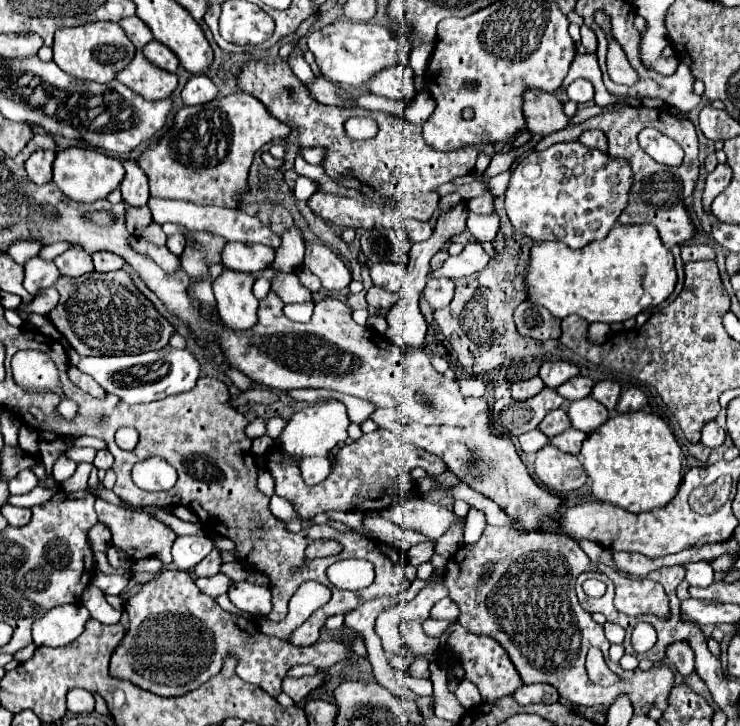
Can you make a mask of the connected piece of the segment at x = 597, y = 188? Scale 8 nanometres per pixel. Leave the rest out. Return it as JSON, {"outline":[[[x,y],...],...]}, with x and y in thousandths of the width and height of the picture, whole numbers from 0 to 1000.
{"outline":[[[757,196],[732,209],[714,209],[703,220],[684,259],[684,292],[697,320],[724,333],[757,331],[770,342],[786,342],[822,322],[846,284],[851,256],[854,234],[849,223],[830,220],[784,196]]]}

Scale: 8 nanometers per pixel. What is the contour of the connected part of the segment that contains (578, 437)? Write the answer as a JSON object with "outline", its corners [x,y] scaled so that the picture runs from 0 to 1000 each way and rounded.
{"outline":[[[770,590],[770,592],[759,595],[757,601],[746,603],[743,609],[746,609],[754,620],[759,620],[759,623],[768,623],[768,625],[781,625],[781,623],[784,623],[784,617],[786,617],[789,603],[792,603],[792,598],[789,598],[789,595]]]}

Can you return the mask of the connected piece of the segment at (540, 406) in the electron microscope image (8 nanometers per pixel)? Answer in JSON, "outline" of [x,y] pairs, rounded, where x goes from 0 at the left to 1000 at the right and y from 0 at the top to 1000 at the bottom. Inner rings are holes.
{"outline":[[[735,534],[724,548],[714,551],[695,551],[695,548],[676,548],[668,551],[665,559],[665,576],[668,576],[668,592],[676,601],[697,603],[708,595],[716,595],[719,590],[727,590],[732,576],[749,565],[757,562],[762,548],[757,548],[746,534]]]}

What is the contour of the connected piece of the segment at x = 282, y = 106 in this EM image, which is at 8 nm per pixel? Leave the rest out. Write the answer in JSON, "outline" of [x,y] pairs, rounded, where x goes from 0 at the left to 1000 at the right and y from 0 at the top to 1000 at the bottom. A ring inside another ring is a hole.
{"outline":[[[338,85],[327,94],[322,105],[322,118],[324,124],[341,129],[349,135],[362,154],[376,163],[378,168],[389,171],[397,176],[397,185],[392,185],[386,193],[397,196],[408,204],[422,204],[422,201],[435,201],[441,204],[441,220],[438,220],[438,234],[443,242],[457,248],[465,256],[481,259],[492,267],[497,267],[505,281],[492,281],[484,275],[462,273],[462,270],[449,270],[438,267],[430,262],[419,275],[416,284],[438,303],[454,309],[454,311],[470,311],[470,314],[509,314],[531,315],[538,325],[551,328],[549,306],[551,303],[565,303],[565,306],[578,306],[586,289],[592,287],[595,270],[586,267],[589,256],[608,251],[616,242],[638,240],[641,226],[643,226],[643,204],[627,201],[614,209],[592,209],[584,207],[573,190],[570,190],[570,176],[559,174],[538,160],[519,157],[519,154],[505,154],[505,152],[492,152],[492,149],[451,149],[432,143],[416,129],[416,121],[411,113],[389,94],[389,85],[373,85],[373,88],[354,88],[354,85]],[[476,160],[500,160],[511,168],[511,185],[500,193],[478,193],[470,190],[465,179],[465,168]],[[516,273],[530,273],[535,275],[532,287],[516,287],[511,278]]]}

